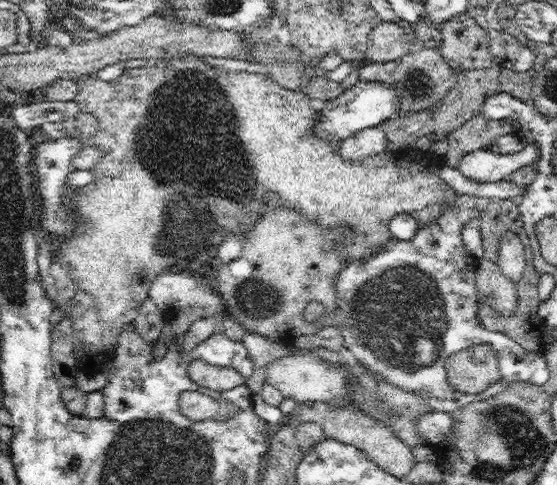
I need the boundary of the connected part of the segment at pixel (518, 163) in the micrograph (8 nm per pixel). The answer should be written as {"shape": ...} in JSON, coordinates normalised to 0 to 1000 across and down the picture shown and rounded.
{"shape":[[[948,293],[928,315],[860,307],[835,320],[822,348],[835,367],[860,377],[910,373],[923,353],[955,340],[966,322],[968,301],[961,293]]]}

